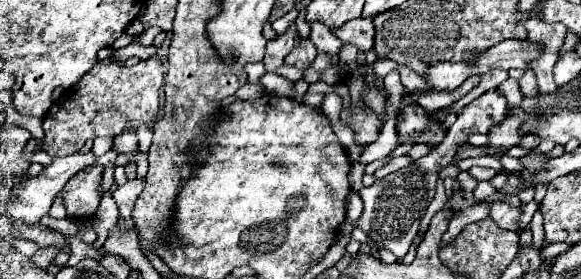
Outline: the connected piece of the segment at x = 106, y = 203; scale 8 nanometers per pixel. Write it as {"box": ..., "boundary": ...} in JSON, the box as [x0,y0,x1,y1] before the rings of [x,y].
{"box":[92,184,119,248],"boundary":[[[113,184],[112,188],[110,188],[108,192],[104,193],[92,222],[94,223],[93,228],[96,231],[99,231],[98,240],[92,244],[92,246],[96,246],[96,248],[100,248],[100,246],[104,244],[108,232],[114,228],[118,221],[119,211],[112,197],[112,192],[116,190],[115,187],[117,188],[118,186]]]}

